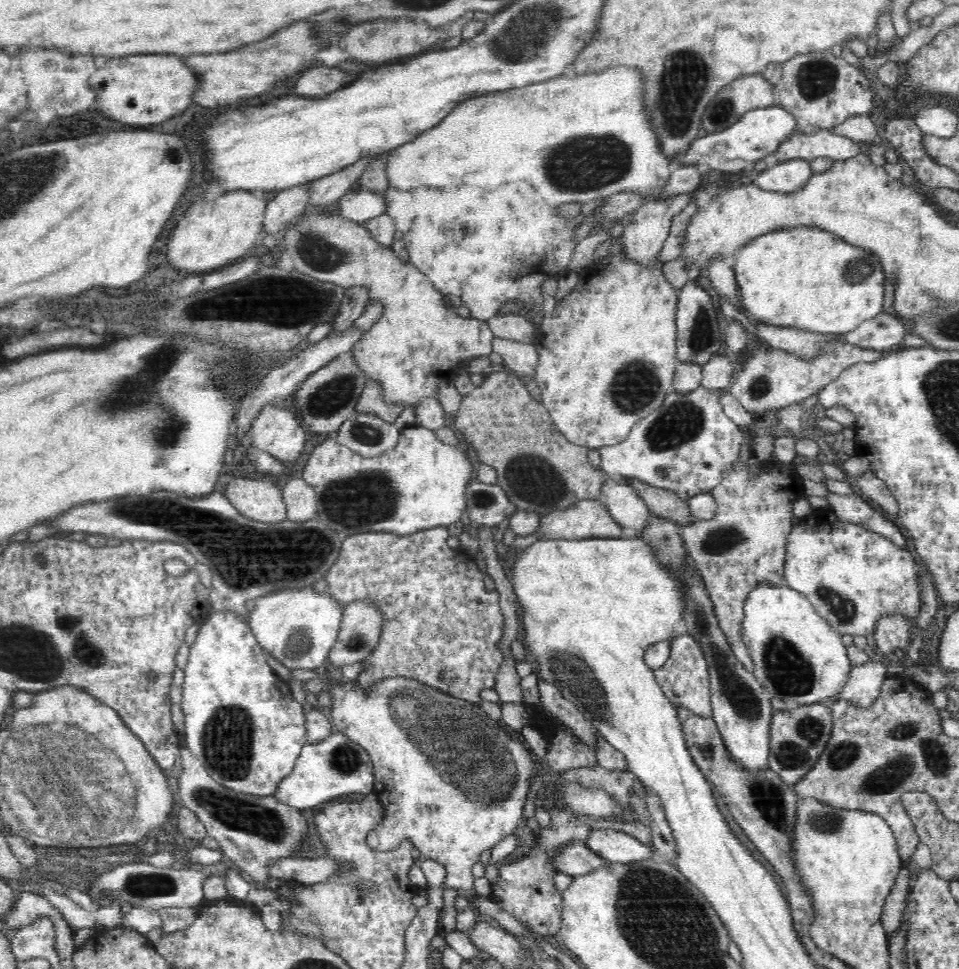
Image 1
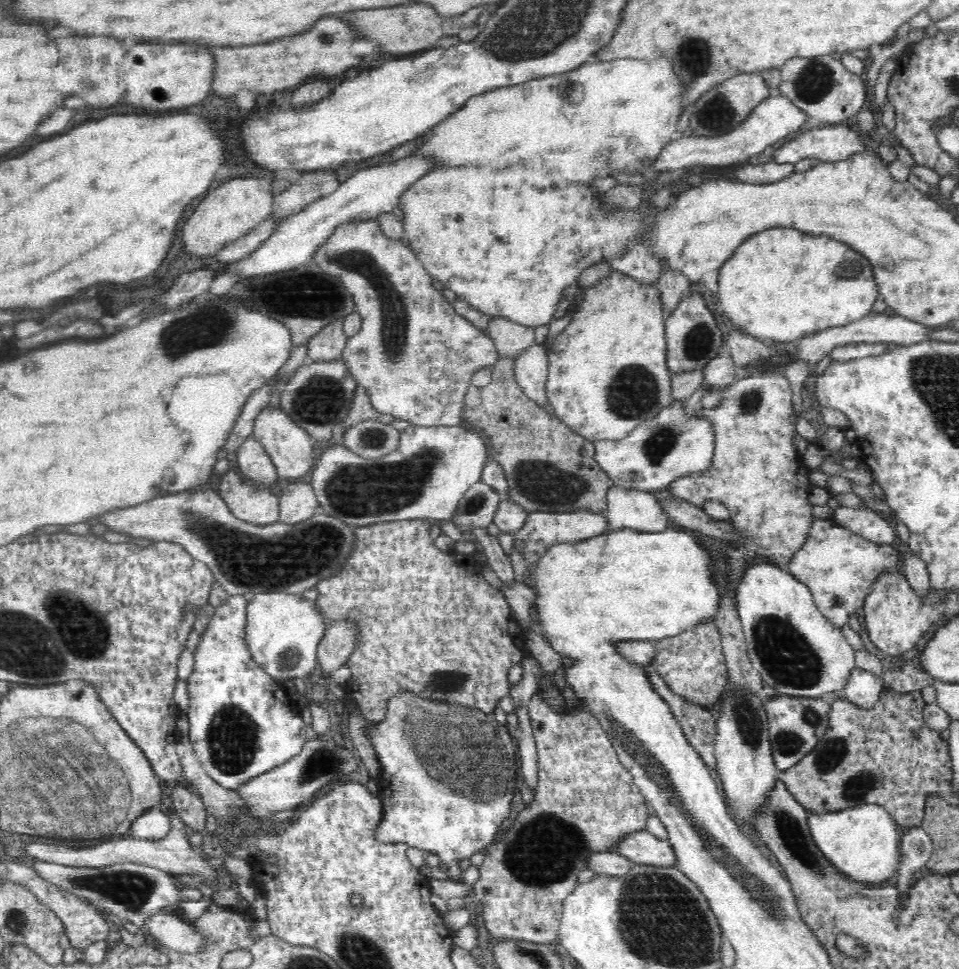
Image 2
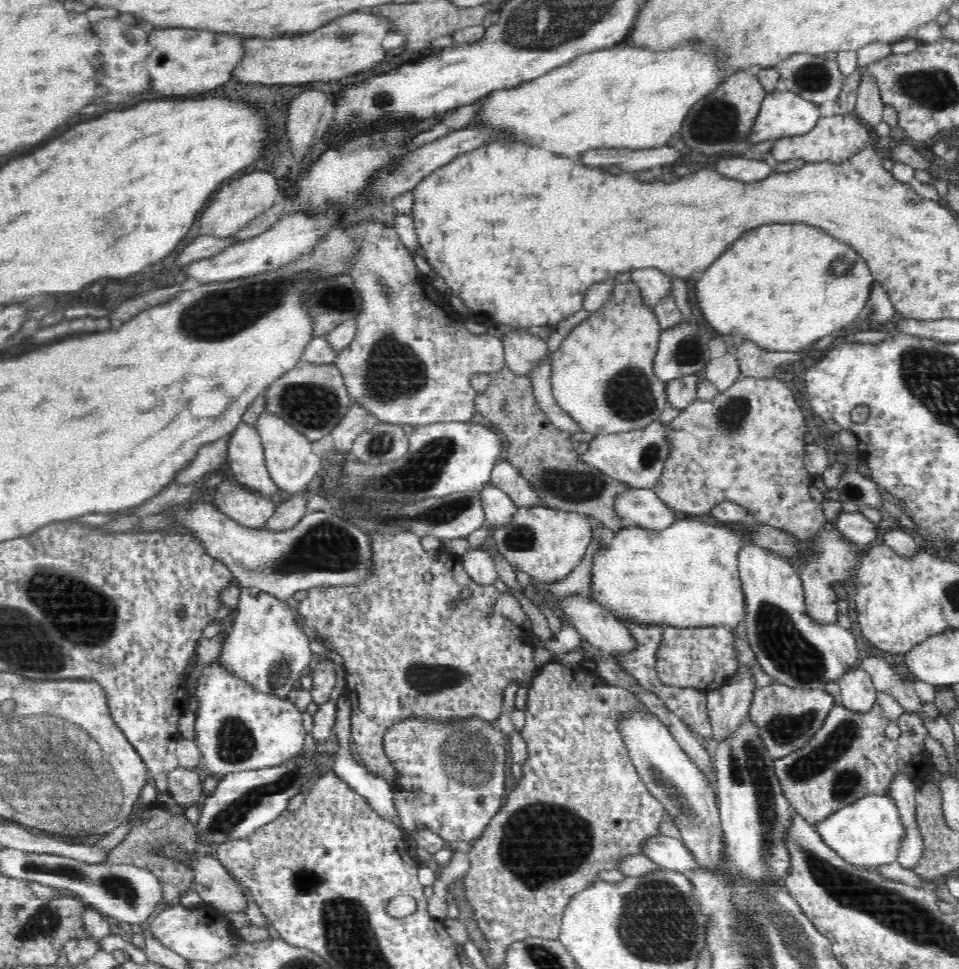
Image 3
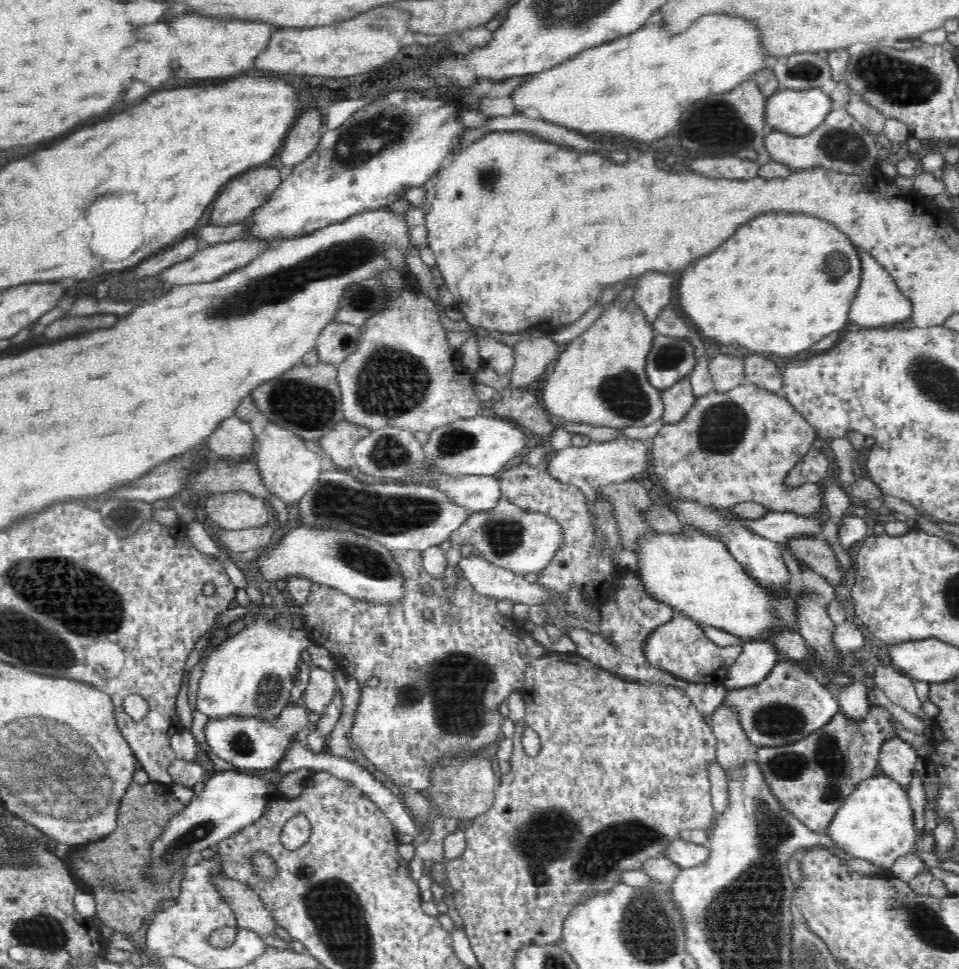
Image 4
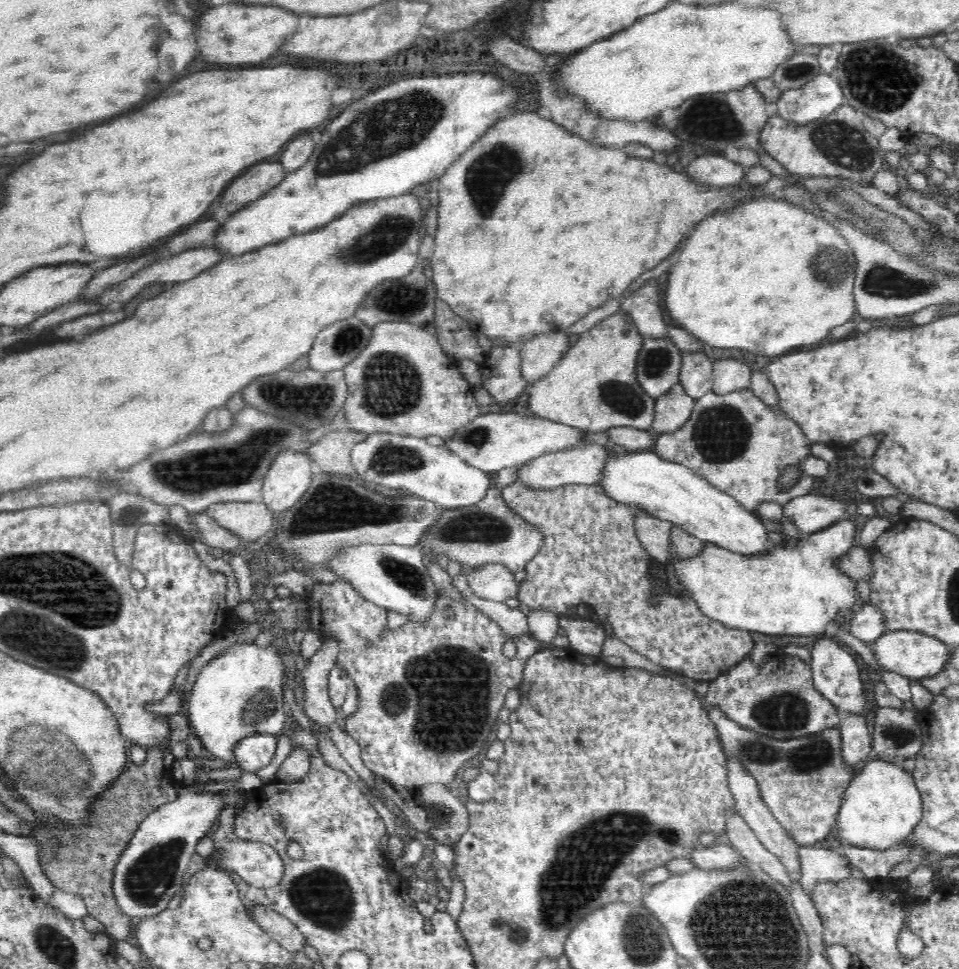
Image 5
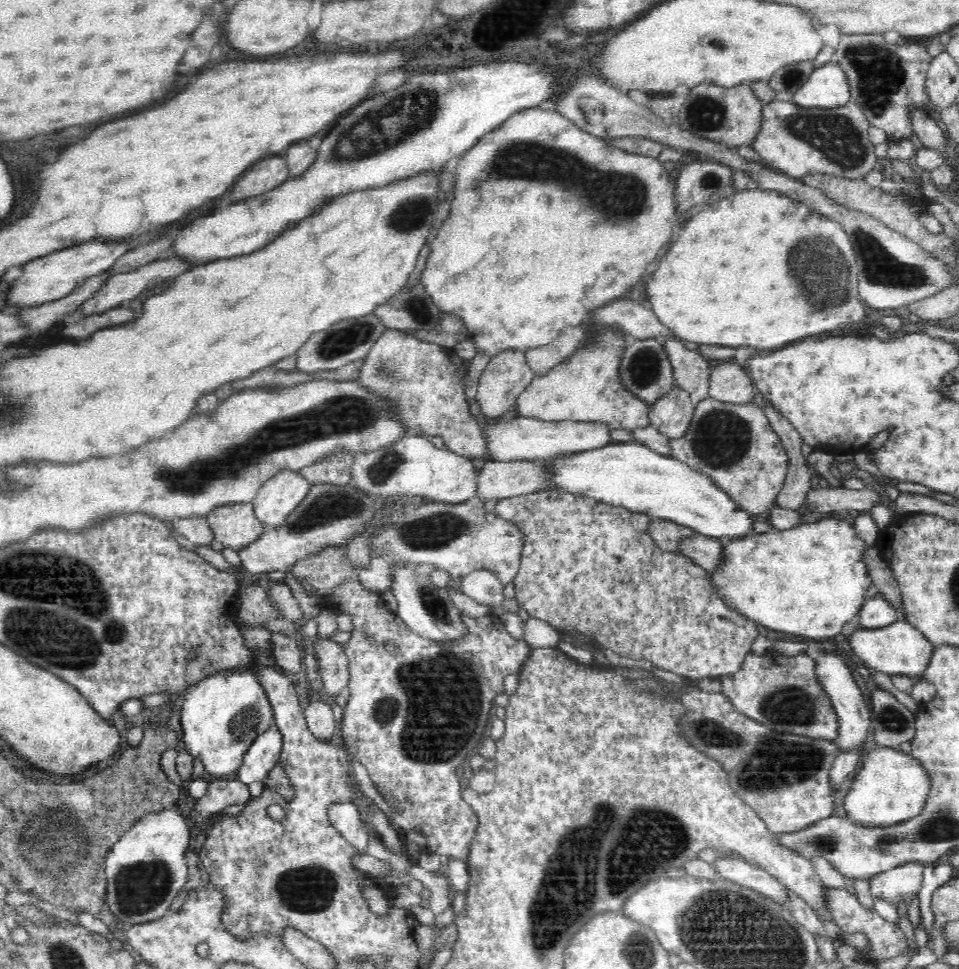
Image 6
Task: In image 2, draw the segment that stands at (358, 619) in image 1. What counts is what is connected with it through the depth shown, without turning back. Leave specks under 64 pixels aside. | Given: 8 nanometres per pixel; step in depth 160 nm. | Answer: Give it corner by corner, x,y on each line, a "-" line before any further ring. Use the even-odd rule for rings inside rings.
334,621
329,625
325,640
317,654
317,662
325,675
347,664
354,648
358,646
356,631
352,621

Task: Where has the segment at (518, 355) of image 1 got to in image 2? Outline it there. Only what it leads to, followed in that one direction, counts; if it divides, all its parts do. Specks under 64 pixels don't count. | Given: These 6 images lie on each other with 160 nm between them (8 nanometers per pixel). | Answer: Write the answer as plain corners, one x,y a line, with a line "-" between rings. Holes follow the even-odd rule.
543,344
530,346
520,356
514,357
514,374
518,384
530,400
544,406
547,383
547,352

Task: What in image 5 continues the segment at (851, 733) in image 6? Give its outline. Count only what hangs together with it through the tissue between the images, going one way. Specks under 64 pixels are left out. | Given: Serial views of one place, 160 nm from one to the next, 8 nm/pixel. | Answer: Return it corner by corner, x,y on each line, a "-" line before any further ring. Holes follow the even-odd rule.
822,638
812,648
811,673
814,687
828,700
836,705
840,714
865,714
866,700
863,694
863,682
858,676
861,668
858,668
858,660
852,658
852,652
842,644
832,642
830,638

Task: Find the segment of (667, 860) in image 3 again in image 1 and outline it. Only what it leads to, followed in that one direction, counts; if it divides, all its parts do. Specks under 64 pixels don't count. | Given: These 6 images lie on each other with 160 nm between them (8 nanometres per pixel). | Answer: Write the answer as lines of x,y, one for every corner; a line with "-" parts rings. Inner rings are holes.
609,827
592,830
592,834
586,840
586,845
598,856
611,863
628,864
657,857
654,847
646,846
638,838
623,831
609,829

